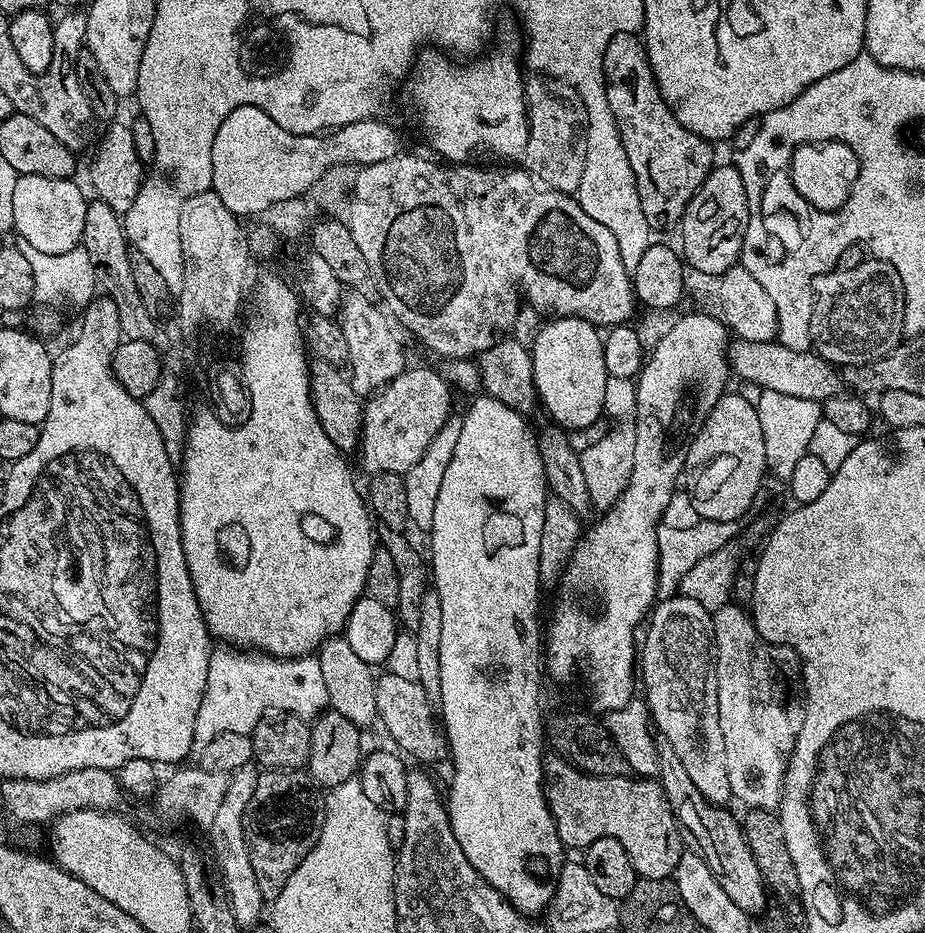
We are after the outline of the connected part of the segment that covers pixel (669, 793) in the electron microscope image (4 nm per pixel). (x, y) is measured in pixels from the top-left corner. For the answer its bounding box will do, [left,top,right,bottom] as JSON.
[656,742,770,914]

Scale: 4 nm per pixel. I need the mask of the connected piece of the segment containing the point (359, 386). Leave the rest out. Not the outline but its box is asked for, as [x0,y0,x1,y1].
[338,290,406,398]

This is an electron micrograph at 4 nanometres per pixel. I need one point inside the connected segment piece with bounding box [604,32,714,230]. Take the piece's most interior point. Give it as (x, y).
(670, 163)

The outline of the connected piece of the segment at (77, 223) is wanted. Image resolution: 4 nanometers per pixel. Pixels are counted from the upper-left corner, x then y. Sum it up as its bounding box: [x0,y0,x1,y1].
[12,175,89,256]

